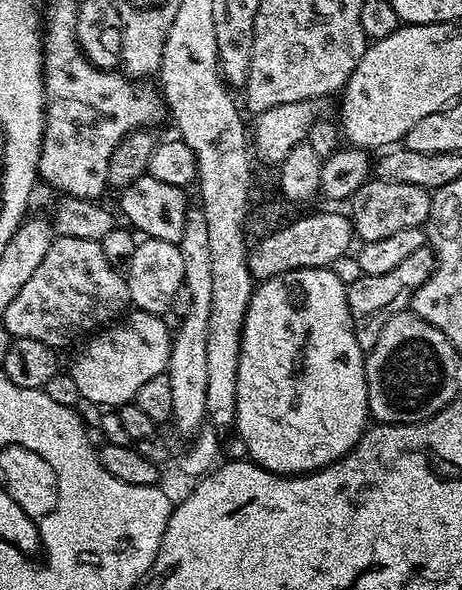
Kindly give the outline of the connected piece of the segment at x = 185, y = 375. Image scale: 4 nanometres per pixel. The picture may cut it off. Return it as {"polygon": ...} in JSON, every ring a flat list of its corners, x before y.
{"polygon":[[191,207,187,210,185,232,178,243,183,256,183,282,192,296,192,308,180,318,179,329,174,332,170,351,170,361,166,375,170,377,172,386,172,424,176,429,187,435,196,434,207,417,207,336,209,334,209,318,213,301,213,269,210,268,209,229,206,228,202,208]]}

